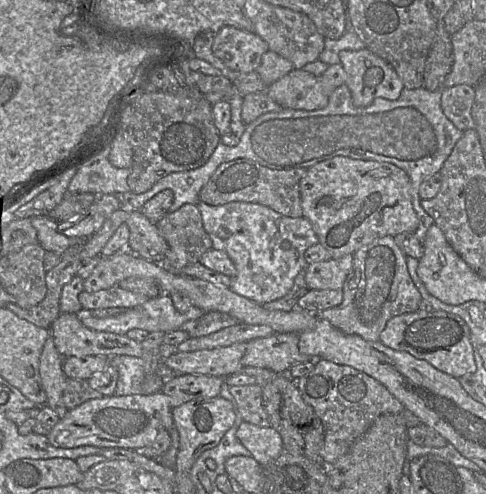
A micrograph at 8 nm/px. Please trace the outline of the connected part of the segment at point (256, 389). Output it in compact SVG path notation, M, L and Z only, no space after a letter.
M256 383L248 386L231 386L229 391L235 401L237 413L244 422L264 428L270 427L263 406L261 385Z

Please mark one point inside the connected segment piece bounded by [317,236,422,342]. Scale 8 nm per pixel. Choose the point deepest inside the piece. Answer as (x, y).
(378, 287)

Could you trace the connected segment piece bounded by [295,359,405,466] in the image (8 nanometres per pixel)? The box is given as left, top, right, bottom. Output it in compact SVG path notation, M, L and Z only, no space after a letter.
M325 359L314 361L314 369L295 381L304 399L322 422L324 441L321 457L325 466L346 454L354 442L383 414L401 414L405 409L388 389L373 377L351 366Z

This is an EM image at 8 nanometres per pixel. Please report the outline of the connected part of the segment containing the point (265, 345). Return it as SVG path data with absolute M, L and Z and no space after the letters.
M295 333L272 334L247 342L242 358L243 367L269 369L276 374L286 374L297 364L312 360L300 353L299 337Z

